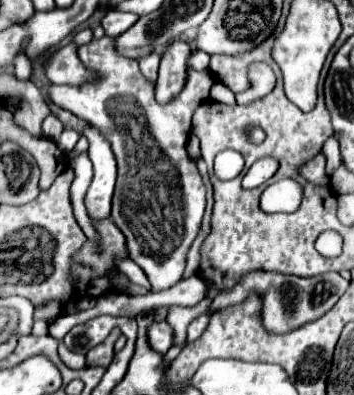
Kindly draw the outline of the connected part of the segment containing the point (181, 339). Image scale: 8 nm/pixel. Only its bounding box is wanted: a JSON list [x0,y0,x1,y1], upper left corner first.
[167,299,211,345]

